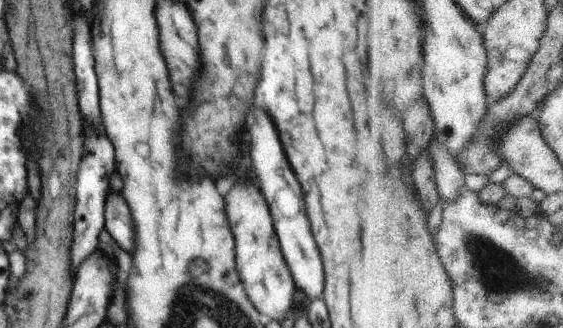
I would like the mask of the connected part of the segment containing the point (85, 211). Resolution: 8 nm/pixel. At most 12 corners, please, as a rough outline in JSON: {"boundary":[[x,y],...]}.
{"boundary":[[87,136],[74,210],[70,270],[99,246],[113,146]]}

